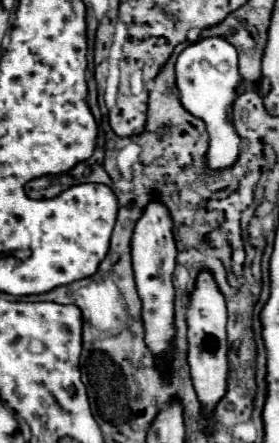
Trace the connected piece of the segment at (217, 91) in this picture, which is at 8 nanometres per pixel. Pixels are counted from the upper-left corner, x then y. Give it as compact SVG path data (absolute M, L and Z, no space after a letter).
M207 37L185 47L175 63L177 71L177 89L183 107L199 117L209 133L209 151L207 165L211 169L225 169L235 163L239 155L239 137L233 129L233 101L245 91L243 79L237 67L237 51L231 43L221 37Z

